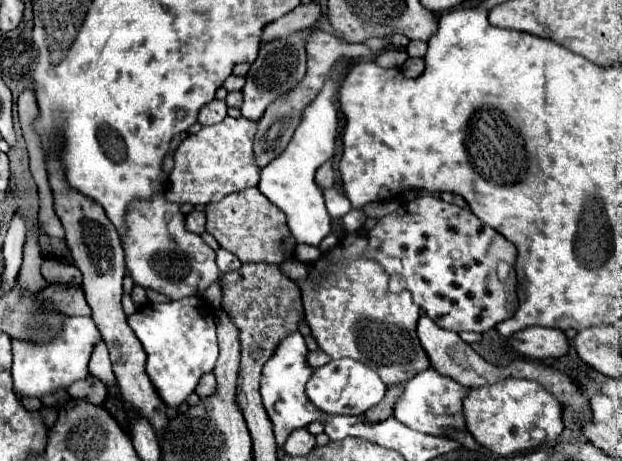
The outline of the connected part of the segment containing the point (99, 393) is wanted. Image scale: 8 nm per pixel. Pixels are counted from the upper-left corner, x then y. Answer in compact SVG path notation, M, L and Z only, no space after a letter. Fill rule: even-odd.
M88 374L86 380L78 380L72 386L68 386L70 396L82 398L82 400L86 398L92 404L102 404L104 398L106 398L106 392L108 392L108 386L92 374Z

